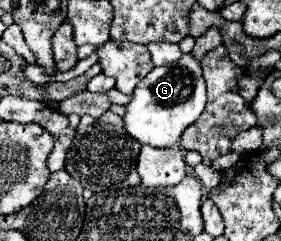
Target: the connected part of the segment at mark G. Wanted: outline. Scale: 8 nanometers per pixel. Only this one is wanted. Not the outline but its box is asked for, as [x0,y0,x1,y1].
[122,54,206,148]

